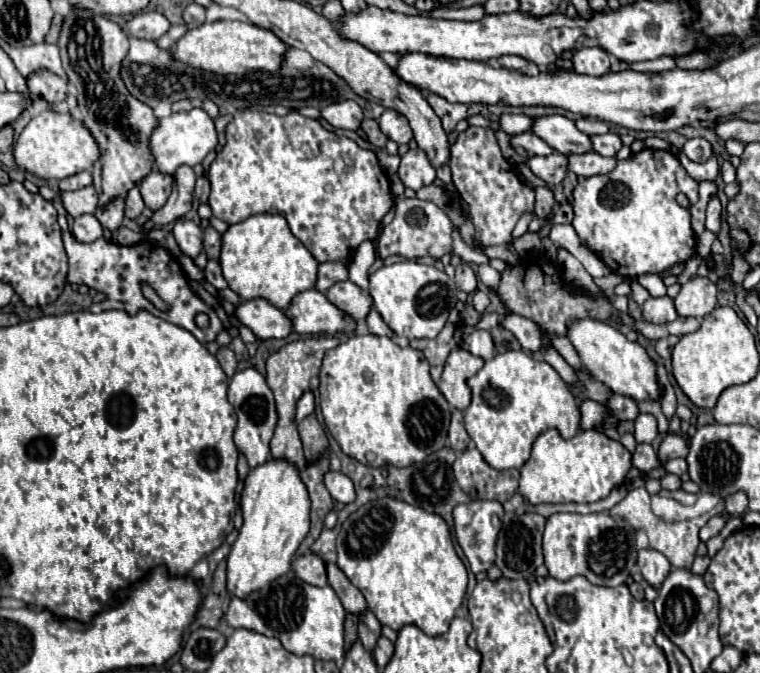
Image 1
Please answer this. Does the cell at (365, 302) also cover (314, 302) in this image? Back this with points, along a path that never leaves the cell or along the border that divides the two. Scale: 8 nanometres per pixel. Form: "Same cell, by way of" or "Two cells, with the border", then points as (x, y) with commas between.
Two cells, with the border (325, 294), (328, 297), (329, 303), (336, 305), (337, 309), (347, 314), (347, 317), (352, 317), (353, 321), (356, 321), (357, 324)

